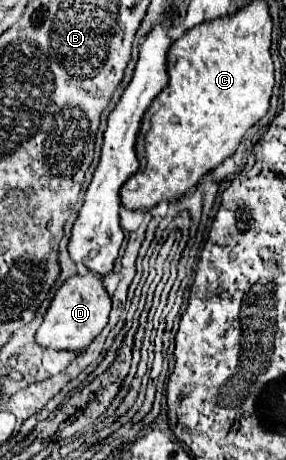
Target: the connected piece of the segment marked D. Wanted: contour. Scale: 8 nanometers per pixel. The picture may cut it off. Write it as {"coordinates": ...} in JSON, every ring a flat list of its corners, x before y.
{"coordinates":[[90,273,70,277,54,295,50,309,44,315,40,329,36,331,36,343,48,349,66,349,66,351,80,351,88,347,94,337,106,327,108,313,112,301,102,287,102,279]]}

